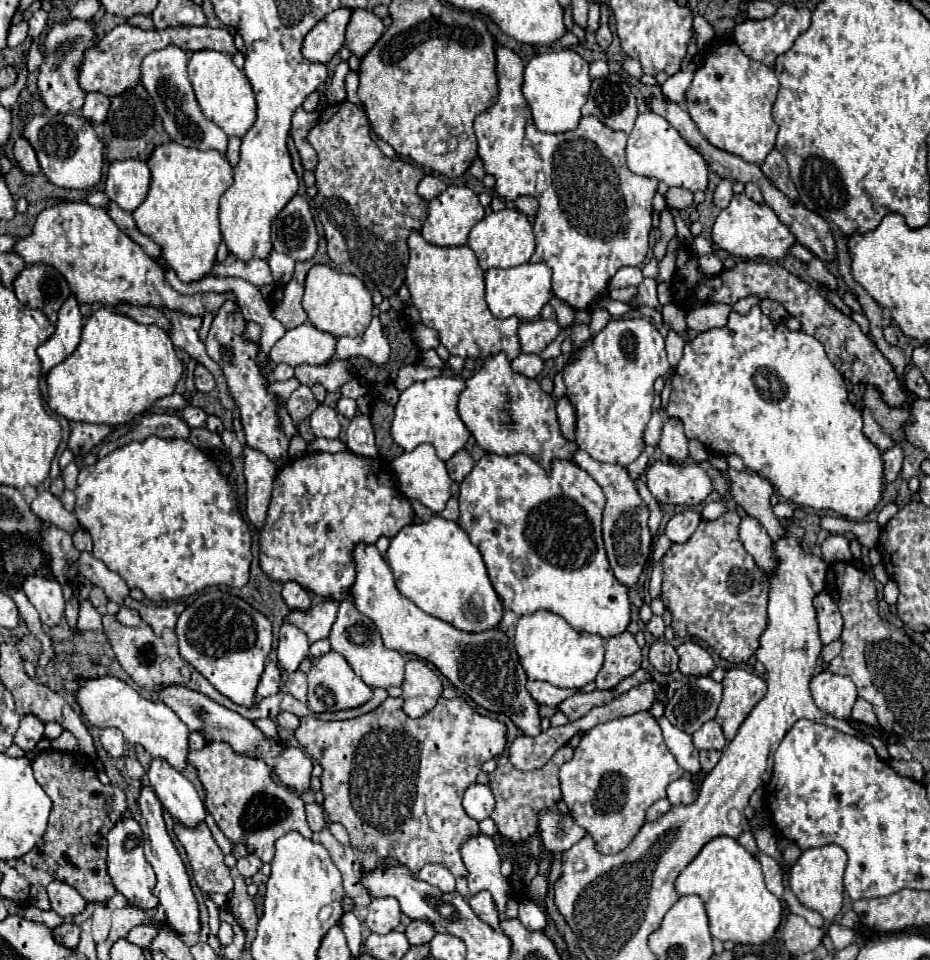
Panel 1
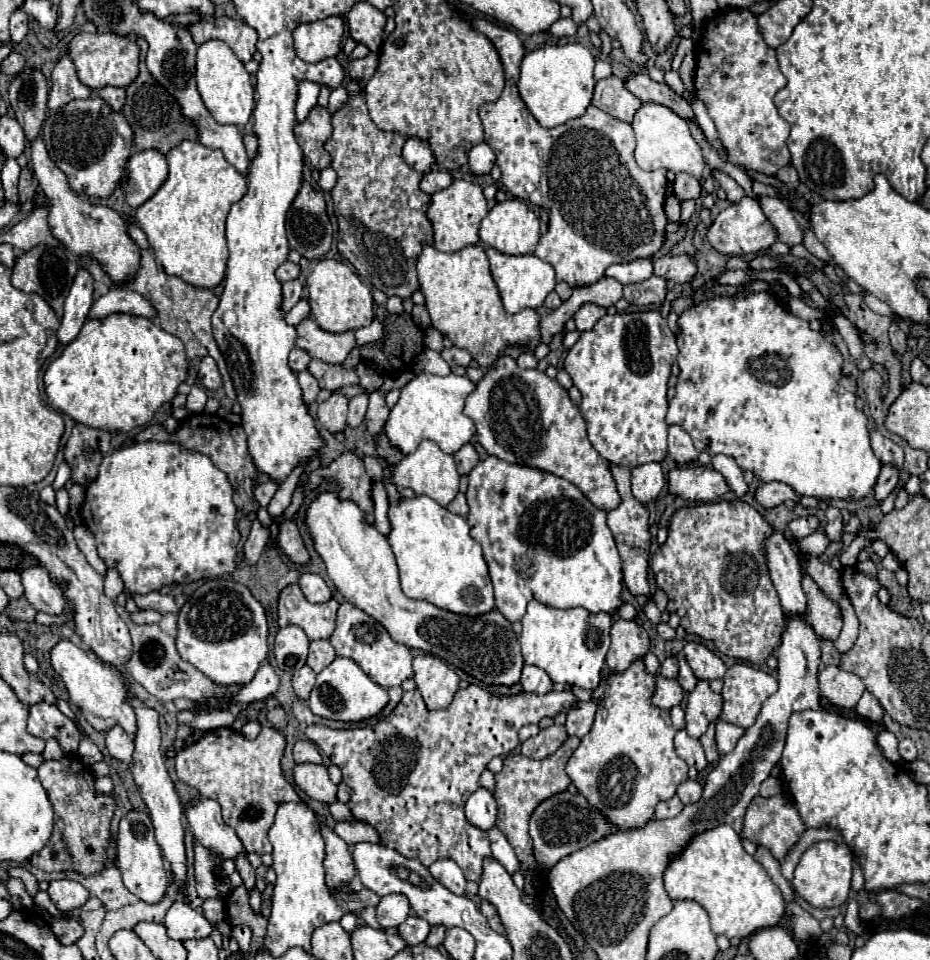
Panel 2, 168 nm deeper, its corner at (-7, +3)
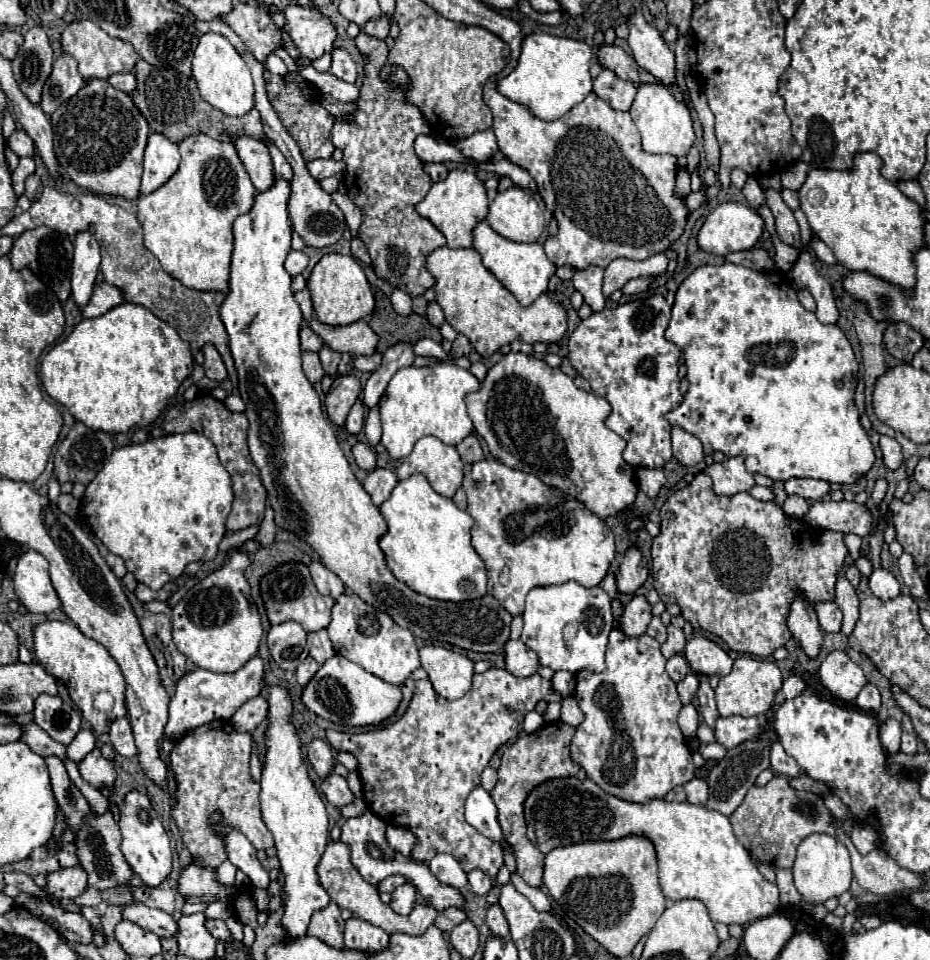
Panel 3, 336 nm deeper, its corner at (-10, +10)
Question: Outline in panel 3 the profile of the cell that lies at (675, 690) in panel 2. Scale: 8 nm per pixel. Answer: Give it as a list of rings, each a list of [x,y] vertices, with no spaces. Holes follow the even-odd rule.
[[[689,673],[681,683],[677,683],[677,691],[681,701],[687,705],[693,701],[693,697],[697,695],[697,687],[699,687],[699,679],[695,673]]]

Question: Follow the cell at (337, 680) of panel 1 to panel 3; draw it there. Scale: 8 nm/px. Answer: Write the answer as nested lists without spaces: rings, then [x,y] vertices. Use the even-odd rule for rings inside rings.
[[[333,655],[331,659],[327,659],[319,667],[319,671],[311,677],[311,681],[305,685],[303,695],[301,695],[303,705],[311,713],[331,723],[347,725],[347,727],[377,725],[389,719],[397,711],[397,705],[401,703],[401,699],[403,695],[399,687],[385,683],[383,679],[367,673],[363,667],[359,667],[357,663],[349,661],[343,655]]]

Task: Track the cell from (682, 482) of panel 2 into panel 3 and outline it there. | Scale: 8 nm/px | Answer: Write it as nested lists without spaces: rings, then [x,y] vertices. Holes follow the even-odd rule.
[[[741,457],[713,463],[711,467],[705,467],[705,473],[713,479],[717,495],[735,495],[741,491],[749,491],[755,485],[753,475],[747,473],[745,461]]]

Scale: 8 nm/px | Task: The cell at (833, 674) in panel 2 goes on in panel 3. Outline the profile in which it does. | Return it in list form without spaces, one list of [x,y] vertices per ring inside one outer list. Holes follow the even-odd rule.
[[[843,651],[829,653],[819,667],[819,675],[823,685],[843,701],[853,701],[867,683],[861,667],[855,665]]]

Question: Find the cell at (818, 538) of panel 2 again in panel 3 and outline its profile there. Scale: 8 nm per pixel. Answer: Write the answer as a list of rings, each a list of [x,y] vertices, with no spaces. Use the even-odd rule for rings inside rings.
[[[833,601],[817,603],[815,611],[817,611],[819,625],[821,625],[823,631],[827,631],[827,633],[839,633],[841,631],[841,619],[843,619],[843,615],[841,615],[839,607]]]

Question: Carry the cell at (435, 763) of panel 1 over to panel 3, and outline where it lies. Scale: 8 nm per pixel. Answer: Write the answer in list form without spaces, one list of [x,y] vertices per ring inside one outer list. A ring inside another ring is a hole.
[[[491,667],[489,671],[473,677],[473,687],[461,699],[449,701],[437,695],[431,681],[415,681],[415,695],[409,703],[403,719],[367,733],[339,733],[327,731],[327,741],[333,749],[353,753],[359,761],[359,777],[363,781],[363,795],[367,807],[379,815],[389,825],[401,825],[411,829],[419,843],[413,849],[415,861],[431,861],[437,853],[451,853],[463,871],[481,869],[491,879],[497,877],[499,867],[503,865],[503,853],[497,843],[483,837],[473,829],[463,817],[463,805],[467,795],[481,783],[481,773],[489,765],[493,753],[505,745],[511,737],[517,737],[521,731],[523,717],[535,709],[537,701],[561,701],[557,693],[551,689],[551,681],[539,677],[537,673],[531,677],[513,677],[505,669]]]

